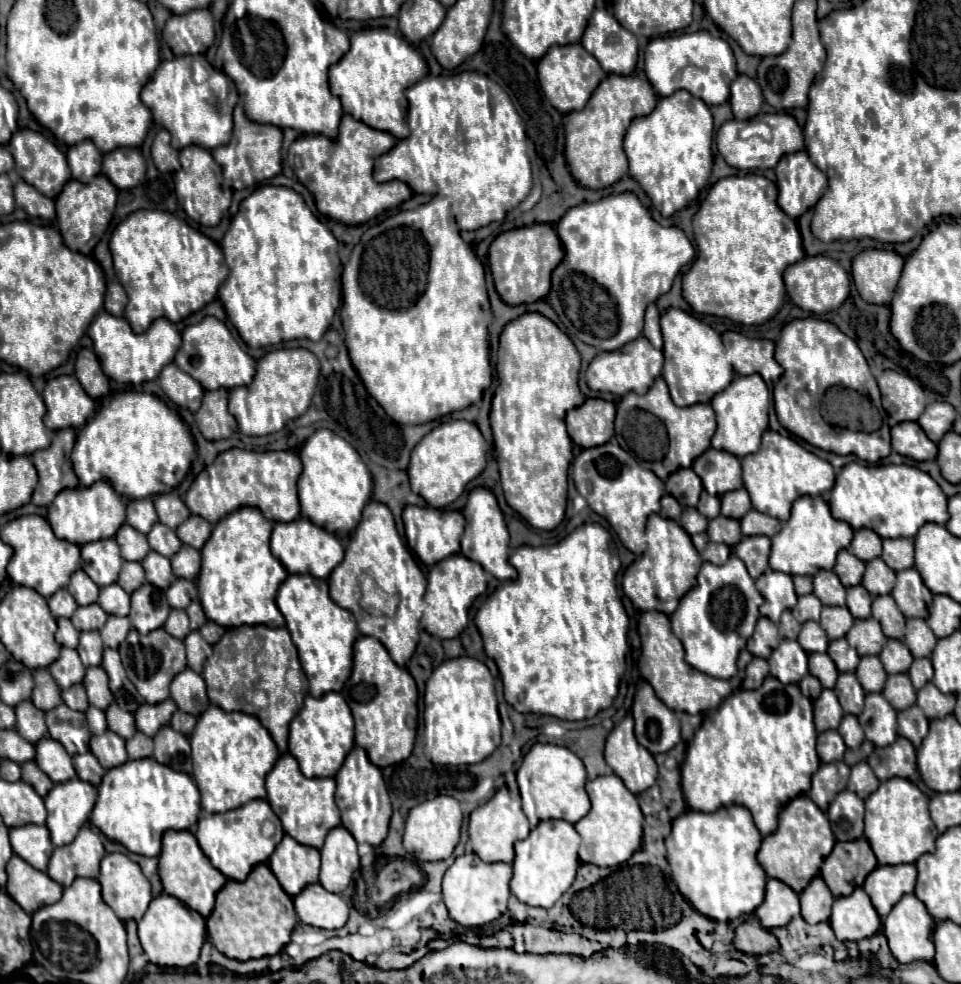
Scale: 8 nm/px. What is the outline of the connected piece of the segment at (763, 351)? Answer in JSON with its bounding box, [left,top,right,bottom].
[722,331,784,383]

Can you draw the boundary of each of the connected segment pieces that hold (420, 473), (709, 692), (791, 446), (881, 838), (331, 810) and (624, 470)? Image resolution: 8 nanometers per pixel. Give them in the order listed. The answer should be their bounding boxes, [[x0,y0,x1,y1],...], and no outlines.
[[408,421,486,507],[638,611,750,715],[742,429,834,521],[864,777,936,865],[266,753,340,849],[572,441,664,555]]

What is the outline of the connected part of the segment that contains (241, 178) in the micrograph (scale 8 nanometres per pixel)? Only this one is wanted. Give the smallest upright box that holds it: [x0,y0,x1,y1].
[212,105,282,190]

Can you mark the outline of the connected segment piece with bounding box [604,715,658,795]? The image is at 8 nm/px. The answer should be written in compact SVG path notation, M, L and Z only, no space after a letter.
M624 717L608 735L606 763L612 771L624 781L624 785L634 793L642 793L654 785L658 769L654 757L644 749L634 737L634 721L632 717Z

